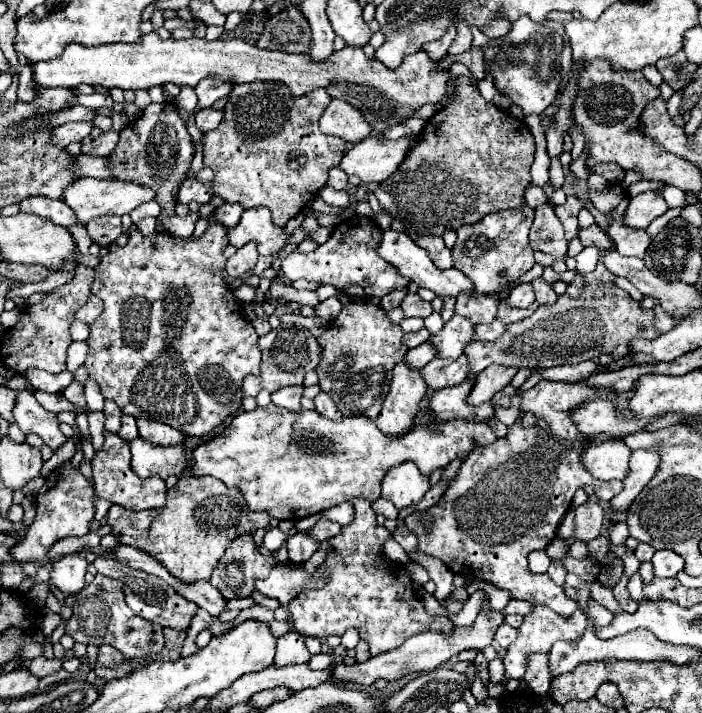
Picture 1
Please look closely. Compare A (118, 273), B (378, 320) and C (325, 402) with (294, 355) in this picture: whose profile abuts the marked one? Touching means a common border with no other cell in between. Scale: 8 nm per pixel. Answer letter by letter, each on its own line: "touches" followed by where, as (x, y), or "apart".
A: touches (259, 367)
B: touches (320, 353)
C: apart

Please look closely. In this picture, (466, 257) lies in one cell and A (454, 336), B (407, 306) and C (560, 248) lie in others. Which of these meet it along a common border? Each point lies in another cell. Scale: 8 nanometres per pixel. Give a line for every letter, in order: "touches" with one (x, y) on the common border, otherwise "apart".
A: apart
B: apart
C: touches (529, 241)

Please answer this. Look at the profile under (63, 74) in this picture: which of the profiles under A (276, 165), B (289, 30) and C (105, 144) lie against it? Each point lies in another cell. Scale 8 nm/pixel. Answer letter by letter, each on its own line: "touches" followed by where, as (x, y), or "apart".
A: touches (287, 87)
B: touches (278, 50)
C: apart

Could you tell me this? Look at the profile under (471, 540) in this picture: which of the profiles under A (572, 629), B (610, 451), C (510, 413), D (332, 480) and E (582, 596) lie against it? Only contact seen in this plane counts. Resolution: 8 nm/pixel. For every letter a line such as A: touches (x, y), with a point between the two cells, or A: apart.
A: touches (558, 612)
B: touches (591, 473)
C: touches (519, 410)
D: touches (480, 445)
E: touches (572, 598)

